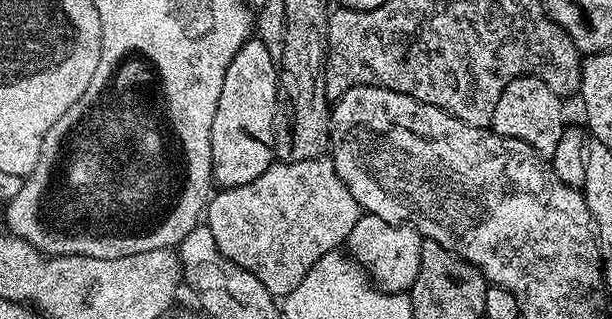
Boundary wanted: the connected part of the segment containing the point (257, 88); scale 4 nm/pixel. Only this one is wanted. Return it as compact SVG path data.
M251 39L240 47L236 59L228 65L224 75L224 87L220 87L220 103L216 103L216 119L212 119L212 167L215 182L222 189L240 187L244 183L252 183L252 179L260 179L268 167L275 164L274 155L274 116L278 102L278 72L272 63L272 55L268 55L268 47L257 39Z

